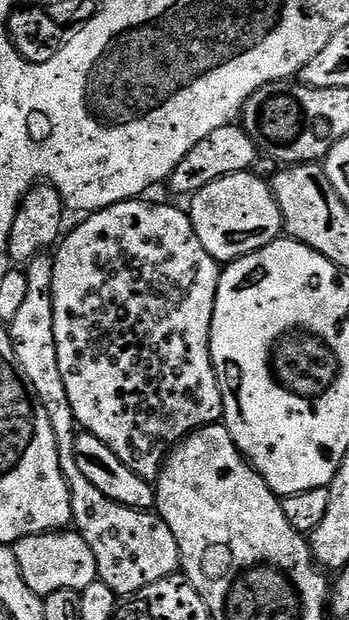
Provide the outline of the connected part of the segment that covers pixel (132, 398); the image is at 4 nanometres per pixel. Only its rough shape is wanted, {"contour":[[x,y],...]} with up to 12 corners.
{"contour":[[139,198],[53,253],[74,417],[154,482],[222,420],[220,264]]}

